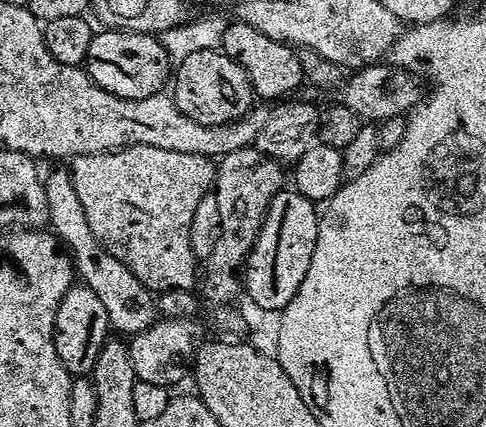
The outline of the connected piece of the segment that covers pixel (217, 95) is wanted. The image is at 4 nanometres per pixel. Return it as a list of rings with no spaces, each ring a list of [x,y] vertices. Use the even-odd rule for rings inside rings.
[[[220,48],[193,52],[178,61],[171,78],[171,97],[179,112],[191,116],[191,120],[199,120],[199,124],[207,125],[239,120],[255,105],[253,85],[247,72]]]

